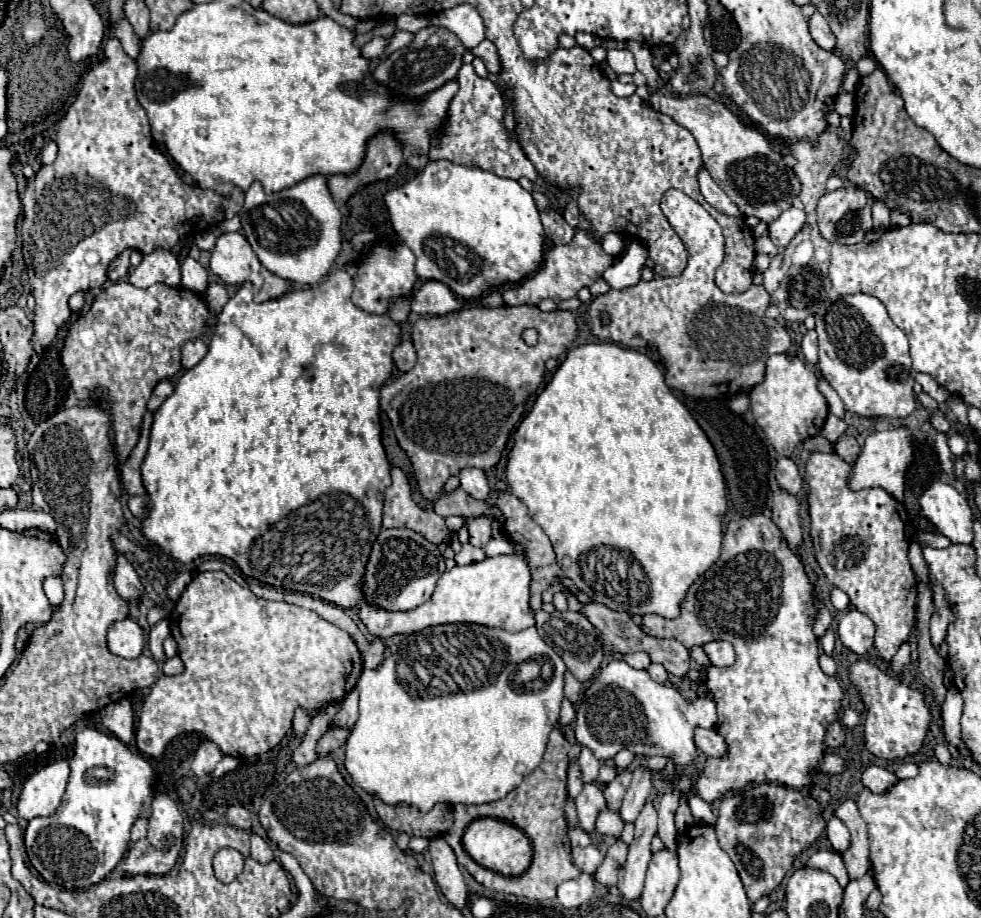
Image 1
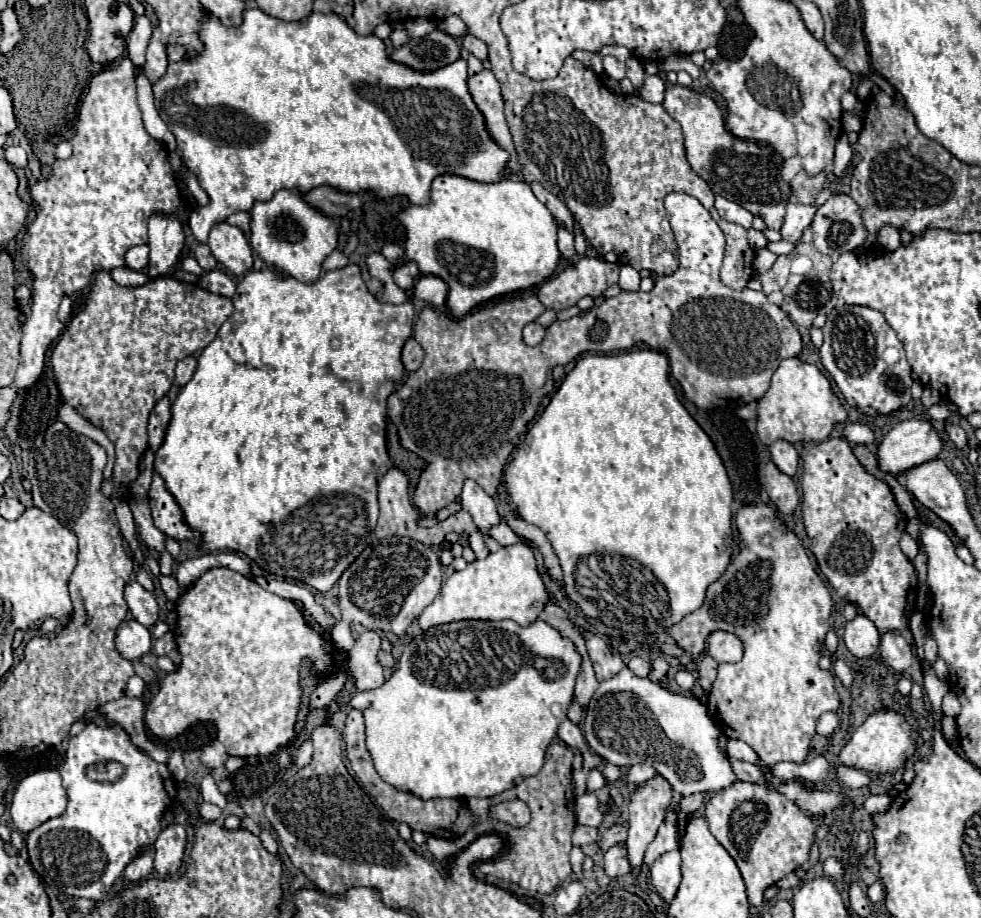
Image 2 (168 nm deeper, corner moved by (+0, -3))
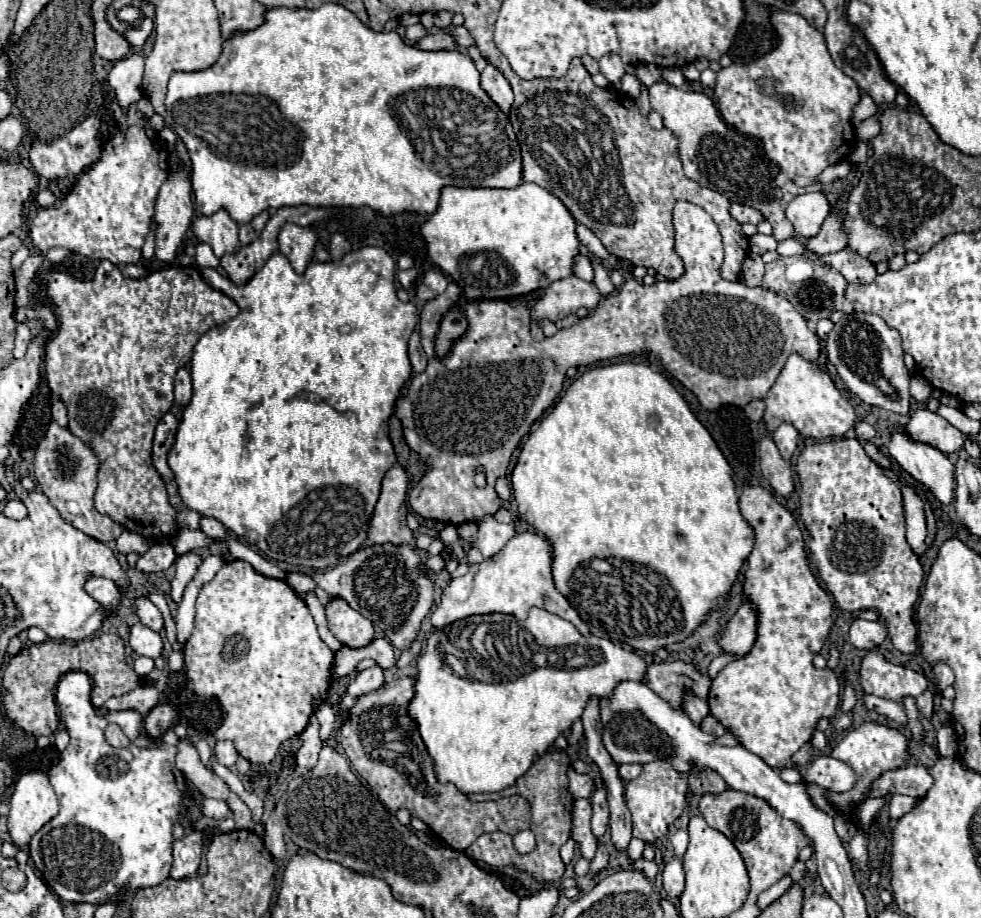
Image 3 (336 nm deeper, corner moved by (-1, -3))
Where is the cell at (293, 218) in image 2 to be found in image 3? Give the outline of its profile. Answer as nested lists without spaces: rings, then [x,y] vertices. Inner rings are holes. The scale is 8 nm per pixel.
[[[287,223],[279,233],[279,251],[289,259],[297,273],[303,273],[305,265],[313,259],[315,243],[317,235],[309,227]]]

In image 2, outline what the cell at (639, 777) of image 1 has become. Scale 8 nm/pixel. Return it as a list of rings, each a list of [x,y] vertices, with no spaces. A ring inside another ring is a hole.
[[[618,823],[618,825],[614,825],[608,833],[604,833],[604,835],[600,837],[600,841],[598,841],[600,849],[606,851],[606,849],[610,849],[612,845],[616,845],[618,841],[624,841],[624,839],[626,839],[626,833],[628,833],[628,823]]]

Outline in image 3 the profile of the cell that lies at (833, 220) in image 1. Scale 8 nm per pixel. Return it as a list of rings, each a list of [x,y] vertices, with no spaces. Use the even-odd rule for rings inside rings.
[[[829,215],[821,227],[821,231],[807,241],[807,249],[817,255],[827,255],[841,251],[847,245],[847,233],[841,229],[841,217]]]

